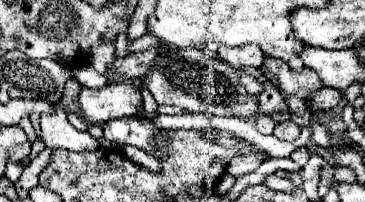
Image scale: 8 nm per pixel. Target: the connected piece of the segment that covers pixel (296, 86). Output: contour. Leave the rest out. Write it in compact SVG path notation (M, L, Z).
M266 58L262 70L264 68L270 68L270 72L274 72L278 76L278 82L282 86L282 94L296 94L300 98L306 98L310 92L324 88L322 82L318 80L316 72L312 72L310 68L296 72L296 70L288 68L288 64L284 64L282 60L276 60L276 58Z

